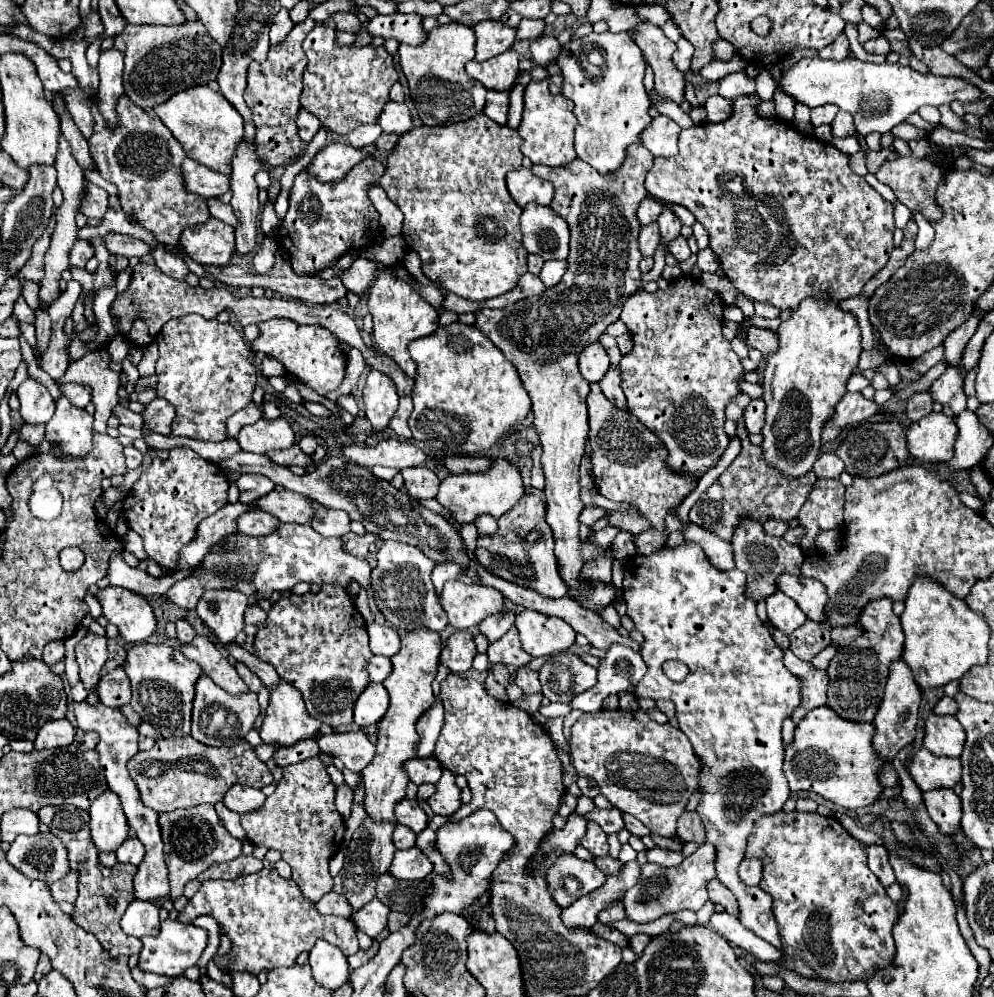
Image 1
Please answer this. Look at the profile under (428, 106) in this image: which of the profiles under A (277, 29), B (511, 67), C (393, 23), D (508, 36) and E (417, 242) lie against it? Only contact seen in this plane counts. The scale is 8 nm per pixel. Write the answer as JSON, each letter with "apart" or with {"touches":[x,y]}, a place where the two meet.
{"A":"apart","B":{"touches":[473,77]},"C":{"touches":[417,44]},"D":{"touches":[475,42]},"E":{"touches":[452,123]}}

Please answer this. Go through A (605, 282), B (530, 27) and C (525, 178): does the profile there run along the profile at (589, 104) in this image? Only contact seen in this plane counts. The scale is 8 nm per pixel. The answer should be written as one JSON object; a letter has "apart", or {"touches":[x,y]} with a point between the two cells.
{"A":{"touches":[609,172]},"B":"apart","C":"apart"}

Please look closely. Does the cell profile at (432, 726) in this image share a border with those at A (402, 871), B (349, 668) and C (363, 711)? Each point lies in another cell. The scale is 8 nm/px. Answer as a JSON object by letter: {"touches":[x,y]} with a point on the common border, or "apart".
{"A":"apart","B":"apart","C":"apart"}

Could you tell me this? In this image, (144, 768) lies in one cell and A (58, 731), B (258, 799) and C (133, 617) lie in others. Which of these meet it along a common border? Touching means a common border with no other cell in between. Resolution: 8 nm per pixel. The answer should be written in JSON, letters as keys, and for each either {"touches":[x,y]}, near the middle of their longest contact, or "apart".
{"A":"apart","B":{"touches":[239,784]},"C":"apart"}

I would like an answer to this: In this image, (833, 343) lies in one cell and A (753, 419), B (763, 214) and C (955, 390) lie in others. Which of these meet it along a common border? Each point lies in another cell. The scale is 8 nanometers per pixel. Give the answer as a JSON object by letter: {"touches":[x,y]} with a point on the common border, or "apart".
{"A":{"touches":[764,414]},"B":{"touches":[807,297]},"C":"apart"}

